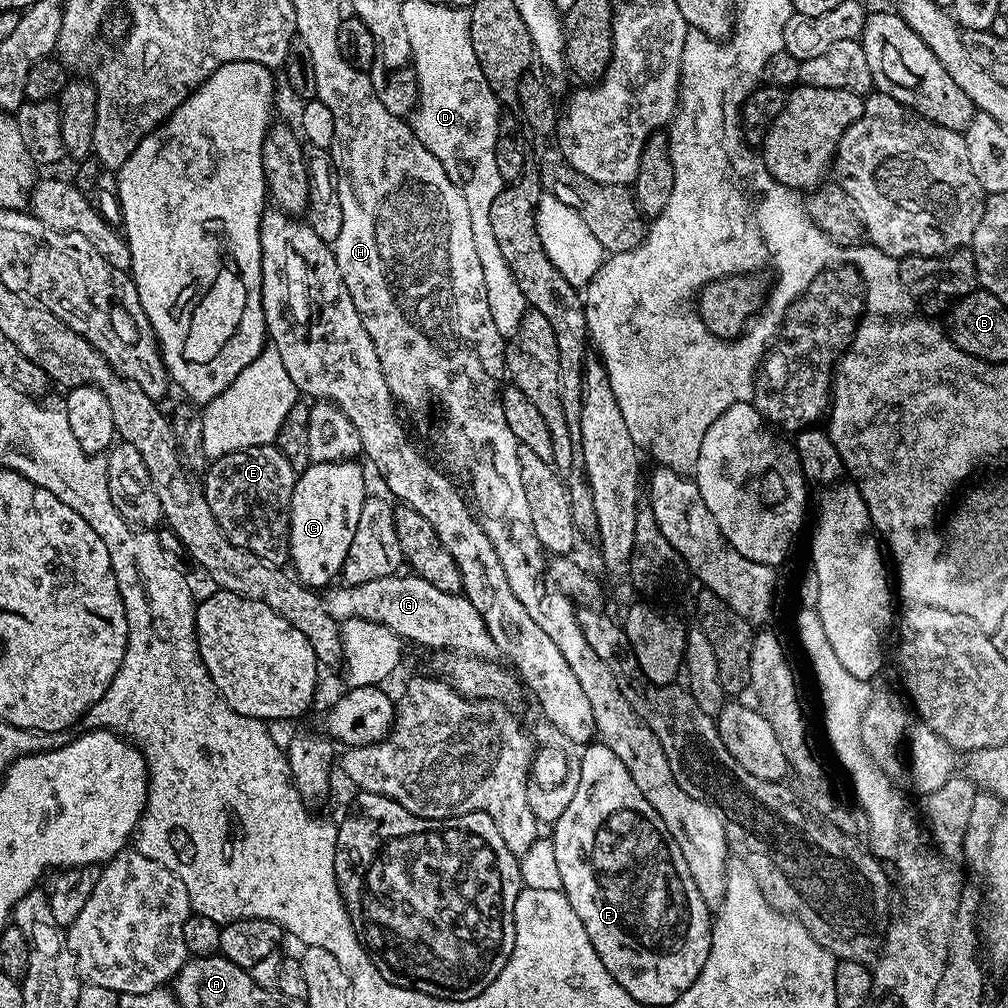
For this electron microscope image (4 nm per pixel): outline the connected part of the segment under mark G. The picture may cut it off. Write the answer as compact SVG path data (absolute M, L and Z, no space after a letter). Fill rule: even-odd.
M397 574L378 578L374 582L362 582L347 586L332 586L323 593L322 599L326 610L338 622L346 620L369 620L375 624L381 624L383 628L389 628L401 641L412 644L421 644L424 648L449 648L452 654L467 654L471 657L492 658L497 655L496 644L490 638L486 622L478 610L463 594L438 590L438 586L430 586L418 575Z

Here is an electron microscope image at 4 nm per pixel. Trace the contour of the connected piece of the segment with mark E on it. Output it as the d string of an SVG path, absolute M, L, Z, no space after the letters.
M275 443L265 444L263 448L247 448L234 454L215 457L203 473L202 491L206 502L212 508L218 526L234 546L261 556L269 564L284 566L288 559L288 527L290 526L290 502L294 494L297 472L290 462L276 448Z

